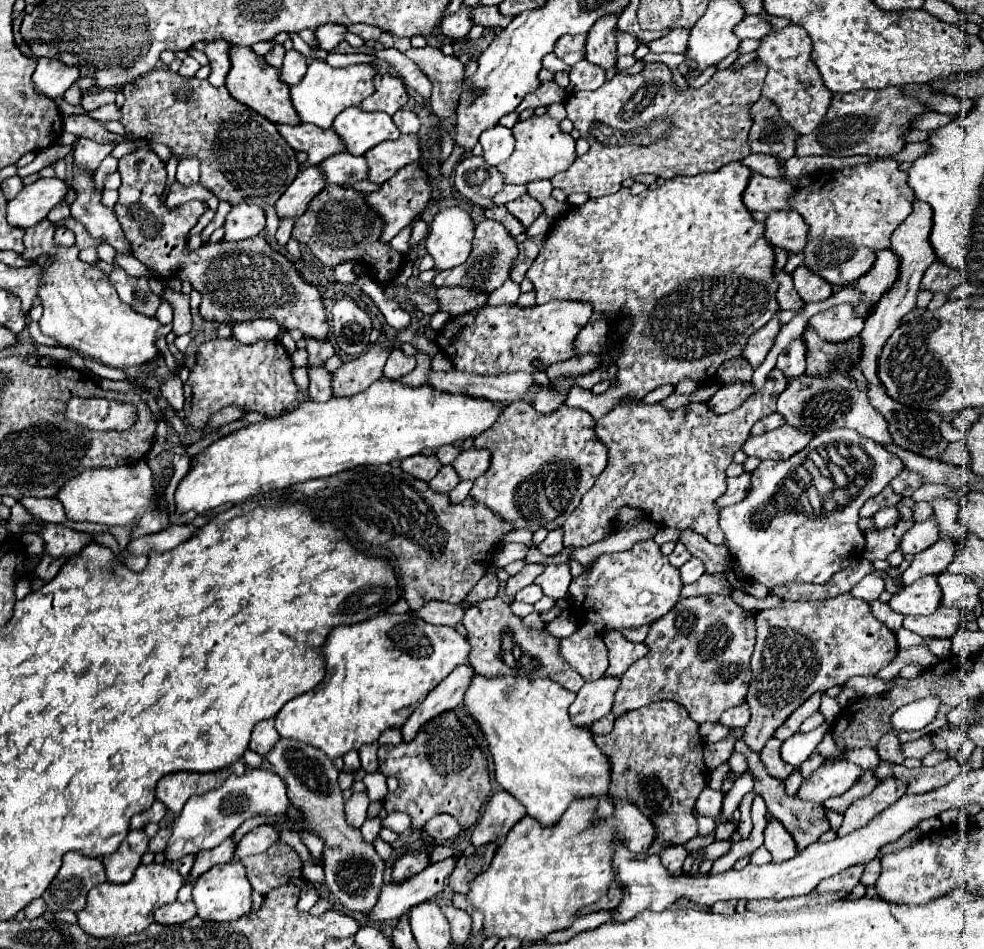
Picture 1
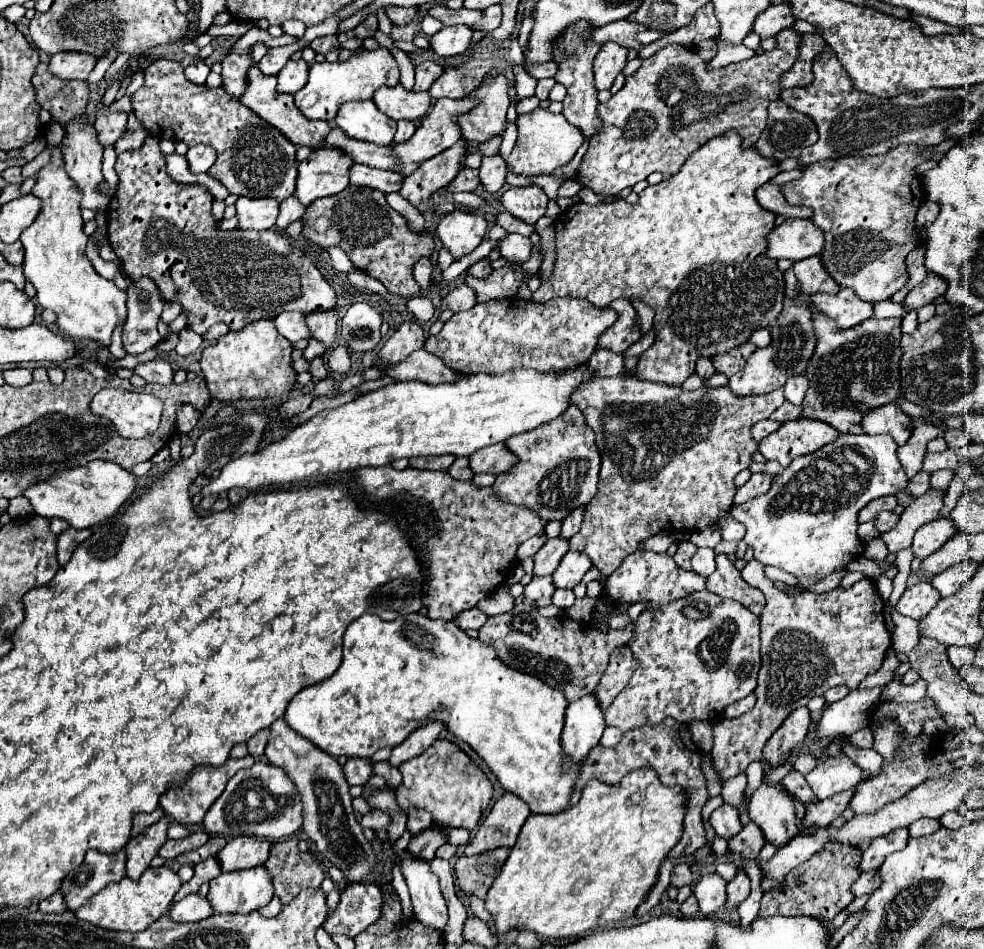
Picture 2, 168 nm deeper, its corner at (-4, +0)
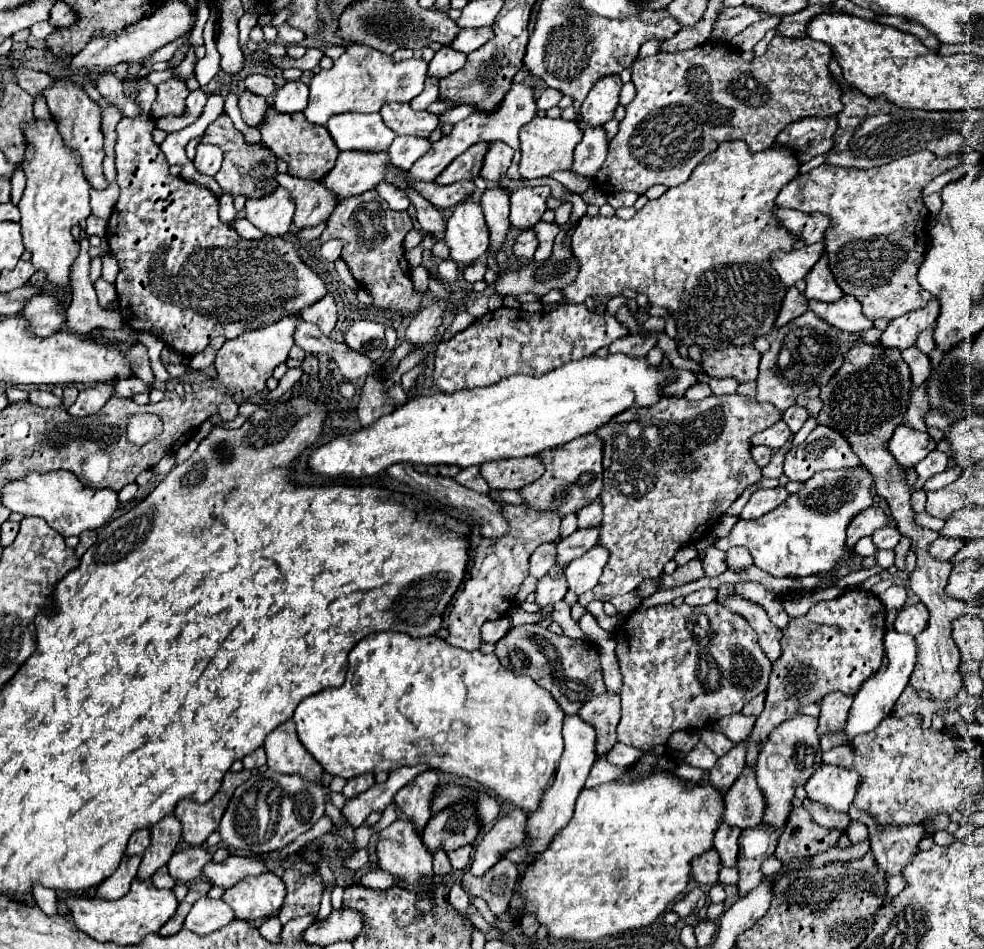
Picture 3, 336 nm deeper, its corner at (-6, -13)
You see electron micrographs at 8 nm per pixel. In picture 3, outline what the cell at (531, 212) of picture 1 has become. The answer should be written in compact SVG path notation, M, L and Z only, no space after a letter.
M550 186L520 188L510 194L510 222L516 228L532 228L546 212Z

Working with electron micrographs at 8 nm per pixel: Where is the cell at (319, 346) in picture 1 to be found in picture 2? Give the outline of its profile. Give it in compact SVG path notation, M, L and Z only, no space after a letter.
M336 311L310 313L310 315L306 315L306 325L310 329L310 335L314 339L318 339L320 343L324 343L326 349L334 343L334 339L336 339L336 327L338 327Z

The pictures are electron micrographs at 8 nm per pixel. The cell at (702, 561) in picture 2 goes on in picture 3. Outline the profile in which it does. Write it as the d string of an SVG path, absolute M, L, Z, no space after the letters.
M708 548L704 558L702 558L702 566L706 576L718 576L722 572L726 572L726 552L718 550L718 548Z

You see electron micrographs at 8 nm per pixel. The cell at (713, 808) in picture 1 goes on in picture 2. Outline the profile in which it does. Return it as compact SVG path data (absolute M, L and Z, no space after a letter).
M726 803L720 805L714 811L714 815L710 815L710 825L714 827L716 835L722 839L730 839L732 835L736 835L742 829L738 811L734 811L732 807L726 807Z

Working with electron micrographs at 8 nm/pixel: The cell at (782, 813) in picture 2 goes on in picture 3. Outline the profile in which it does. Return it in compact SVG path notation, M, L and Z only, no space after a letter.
M794 716L792 720L786 720L786 724L780 724L780 728L776 728L776 732L770 732L770 736L768 736L768 740L766 740L766 744L764 744L762 752L760 752L756 776L758 776L758 786L764 792L766 802L768 802L768 810L766 810L764 822L774 826L778 832L784 828L784 824L786 824L786 820L790 816L790 810L792 810L790 800L794 798L796 786L806 784L806 780L822 766L820 736L818 736L816 728L818 728L818 718L814 718L814 716Z

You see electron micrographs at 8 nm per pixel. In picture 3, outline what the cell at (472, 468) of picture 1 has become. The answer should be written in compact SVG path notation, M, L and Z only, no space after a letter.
M538 456L524 460L498 460L482 464L482 478L492 490L520 490L544 474L544 464Z

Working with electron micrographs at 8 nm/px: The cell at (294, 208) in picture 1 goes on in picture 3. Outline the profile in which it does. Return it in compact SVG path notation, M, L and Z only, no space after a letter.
M340 152L336 166L320 182L326 188L332 188L336 192L338 200L344 200L344 198L368 192L376 184L384 182L384 168L388 168L388 164L392 164L388 160L388 152Z

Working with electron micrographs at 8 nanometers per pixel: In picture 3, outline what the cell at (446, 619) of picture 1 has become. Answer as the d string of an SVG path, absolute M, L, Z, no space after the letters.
M508 616L492 620L492 622L486 622L482 626L482 640L484 642L498 642L500 638L504 638L504 634L508 634L510 628L512 628L512 622L510 622Z

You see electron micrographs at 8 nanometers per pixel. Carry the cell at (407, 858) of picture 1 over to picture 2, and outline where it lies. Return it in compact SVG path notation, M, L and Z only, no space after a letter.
M438 825L430 831L412 835L410 843L408 843L408 851L410 855L414 855L414 859L422 859L422 861L432 861L438 847L446 843L446 837L438 831Z

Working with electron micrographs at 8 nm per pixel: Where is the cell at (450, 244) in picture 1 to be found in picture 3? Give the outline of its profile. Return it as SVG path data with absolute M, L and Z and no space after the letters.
M476 178L476 192L458 204L446 222L446 244L454 262L468 266L488 250L488 226L482 214L480 196L486 190L486 180Z

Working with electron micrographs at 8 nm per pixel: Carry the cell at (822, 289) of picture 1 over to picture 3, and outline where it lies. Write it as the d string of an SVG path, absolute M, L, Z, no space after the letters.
M822 254L822 258L814 264L814 268L808 272L808 276L804 278L806 282L806 292L804 296L808 300L820 300L820 302L836 302L838 298L842 298L842 290L840 286L834 282L834 276L828 268L828 258L826 254Z

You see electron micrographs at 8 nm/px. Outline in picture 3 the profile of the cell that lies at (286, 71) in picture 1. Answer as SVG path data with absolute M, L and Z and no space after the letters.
M302 80L286 82L274 98L274 108L282 114L294 114L304 112L308 106L308 86Z

